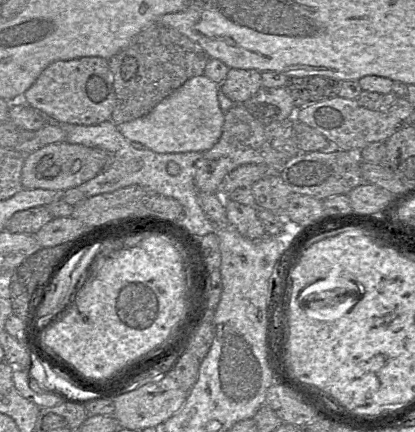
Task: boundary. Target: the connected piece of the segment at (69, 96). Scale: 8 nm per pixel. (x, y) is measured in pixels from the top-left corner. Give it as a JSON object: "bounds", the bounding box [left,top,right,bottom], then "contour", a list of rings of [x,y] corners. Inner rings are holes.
{"bounds":[21,57,116,126],"contour":[[[83,57],[53,62],[41,72],[21,101],[60,123],[89,126],[109,121],[116,96],[108,61],[101,57]]]}

